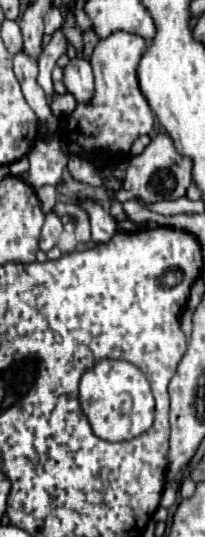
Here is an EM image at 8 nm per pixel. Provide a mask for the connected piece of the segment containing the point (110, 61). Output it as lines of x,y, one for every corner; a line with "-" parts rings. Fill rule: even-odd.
114,32
108,38
100,40
92,52
92,70
94,70
94,96
88,104
78,104
72,116
78,120
76,132
82,140
82,158
96,162
98,168
104,164
118,164
130,156
132,142
148,134
154,126
154,114
140,92
136,66
146,50
146,42
128,32

